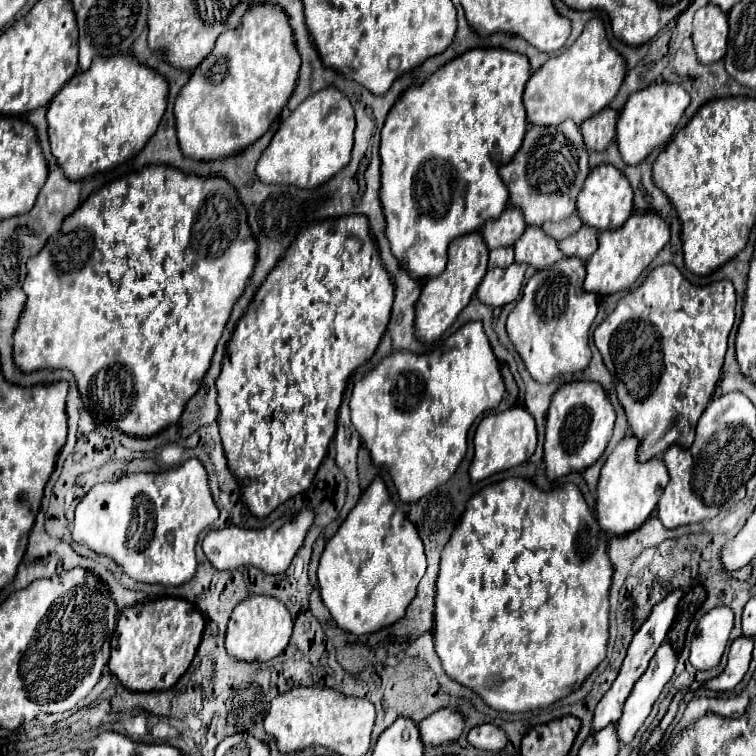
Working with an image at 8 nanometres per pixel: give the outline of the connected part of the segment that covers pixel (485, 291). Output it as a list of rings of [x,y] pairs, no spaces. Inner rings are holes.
[[[511,264],[509,268],[493,268],[485,274],[481,286],[477,288],[477,298],[491,306],[505,306],[507,302],[517,300],[523,284],[523,274],[525,274],[527,264]]]

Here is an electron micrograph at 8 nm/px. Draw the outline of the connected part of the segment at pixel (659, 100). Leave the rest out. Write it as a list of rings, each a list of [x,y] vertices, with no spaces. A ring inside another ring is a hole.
[[[655,82],[629,96],[617,122],[617,146],[623,156],[623,162],[639,164],[657,146],[667,144],[687,106],[689,106],[689,94],[685,92],[685,88],[681,84],[671,84],[671,82]]]

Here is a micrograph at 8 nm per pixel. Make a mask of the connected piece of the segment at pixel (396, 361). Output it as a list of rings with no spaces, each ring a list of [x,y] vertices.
[[[467,322],[447,342],[423,354],[405,350],[385,356],[367,376],[355,382],[351,392],[351,422],[361,432],[363,444],[369,448],[377,466],[387,466],[397,486],[401,502],[417,502],[429,490],[449,480],[467,450],[467,432],[477,416],[495,408],[505,394],[505,384],[499,372],[499,362],[485,336],[483,322]]]

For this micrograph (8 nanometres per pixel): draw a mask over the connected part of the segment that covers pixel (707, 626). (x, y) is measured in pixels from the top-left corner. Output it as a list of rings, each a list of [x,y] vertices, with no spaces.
[[[717,606],[699,622],[699,632],[691,642],[689,662],[693,668],[705,672],[719,664],[729,634],[733,628],[733,612],[727,606]]]

